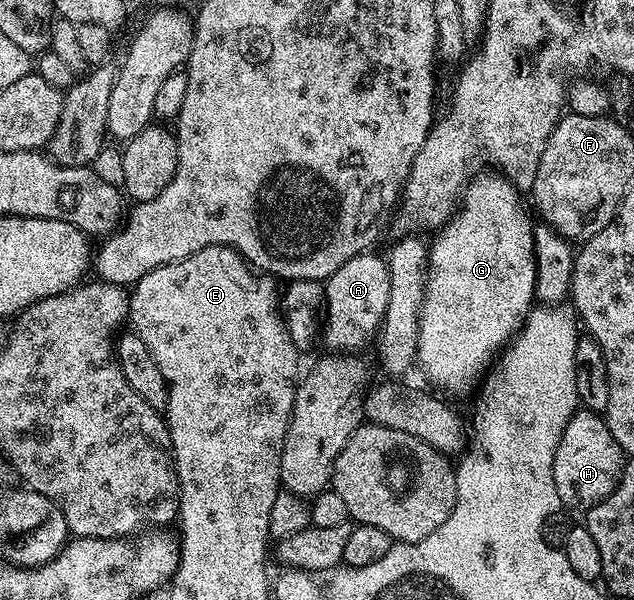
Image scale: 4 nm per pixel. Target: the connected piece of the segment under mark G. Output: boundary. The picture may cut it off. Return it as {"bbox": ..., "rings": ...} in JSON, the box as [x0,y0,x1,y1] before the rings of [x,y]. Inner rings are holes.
{"bbox":[417,178,536,379],"rings":[[[472,178],[468,182],[461,206],[443,224],[439,240],[429,249],[427,293],[419,315],[417,363],[431,375],[452,375],[455,379],[478,376],[522,326],[536,302],[535,227],[519,200],[520,192],[506,179],[495,178]]]}

